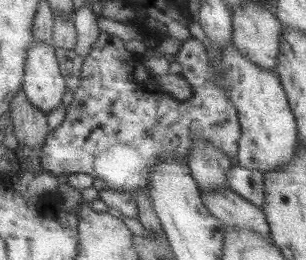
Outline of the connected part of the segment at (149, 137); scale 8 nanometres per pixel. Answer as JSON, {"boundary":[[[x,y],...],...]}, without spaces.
{"boundary":[[[103,32],[96,43],[92,54],[84,60],[81,86],[74,95],[74,100],[68,108],[67,119],[59,129],[52,130],[47,144],[42,152],[41,164],[46,170],[59,174],[87,172],[93,174],[101,185],[108,186],[120,192],[136,192],[144,190],[151,192],[153,176],[164,157],[176,155],[190,161],[192,149],[196,140],[208,140],[208,143],[223,150],[228,158],[236,159],[239,155],[239,140],[243,128],[239,122],[235,103],[227,96],[227,90],[219,88],[213,78],[213,66],[206,46],[196,37],[184,44],[184,54],[194,56],[196,72],[210,72],[196,76],[196,96],[190,100],[177,100],[165,92],[163,86],[156,80],[156,75],[146,64],[146,55],[130,52],[126,41],[118,35]]]}

